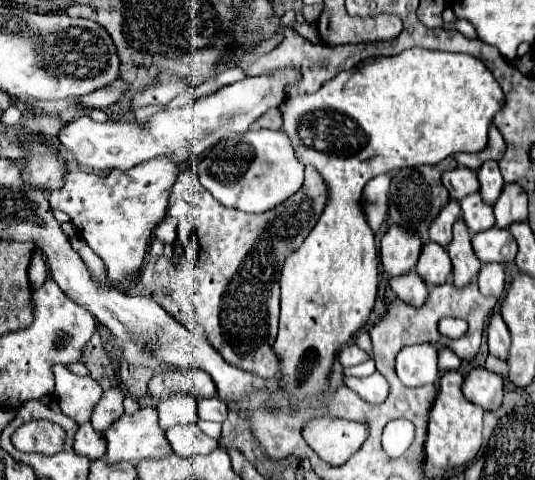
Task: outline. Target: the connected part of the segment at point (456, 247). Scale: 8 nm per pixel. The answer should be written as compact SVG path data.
M459 218L453 224L453 240L447 246L447 252L453 260L453 276L455 276L455 286L467 286L473 276L479 272L481 262L475 256L471 248L471 234L469 228L465 226L463 218Z

